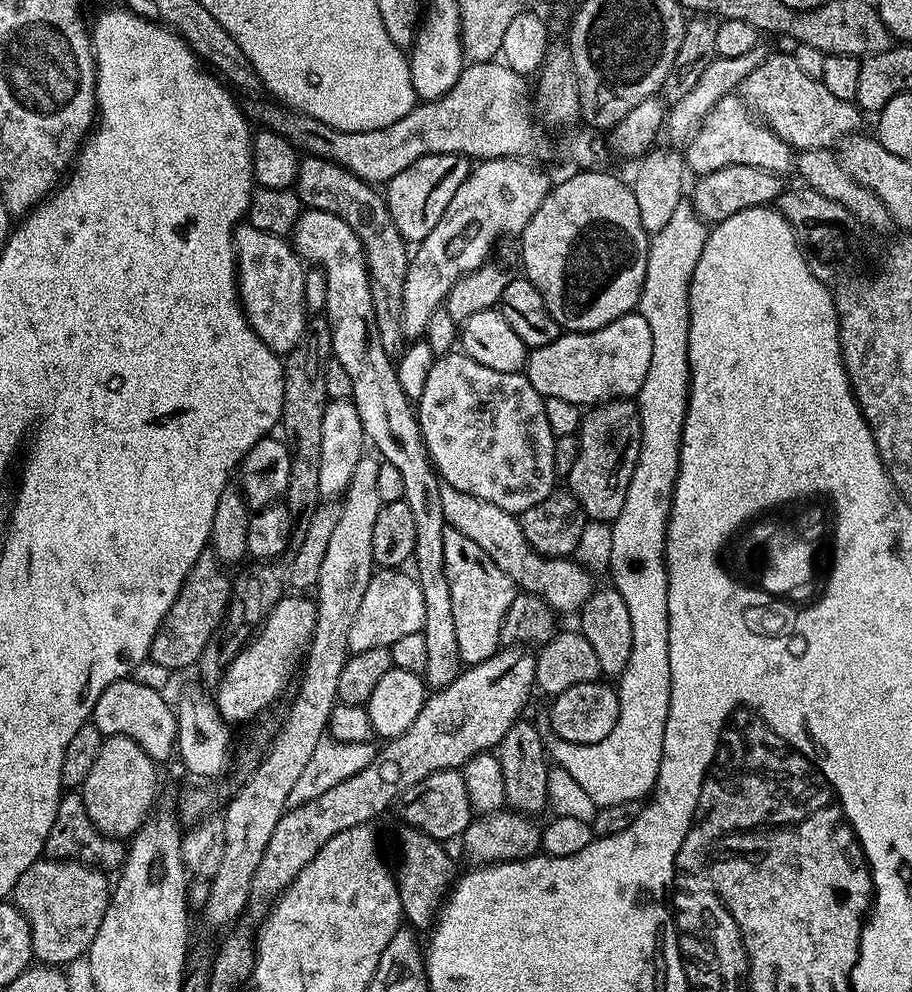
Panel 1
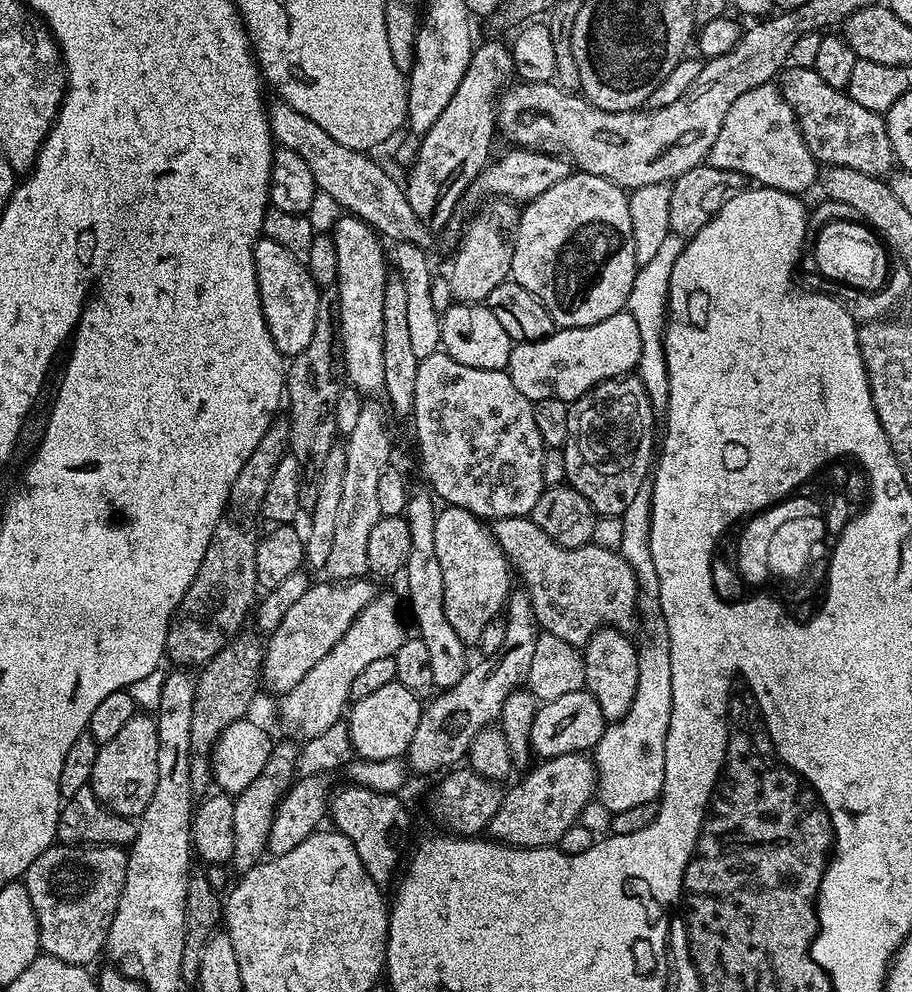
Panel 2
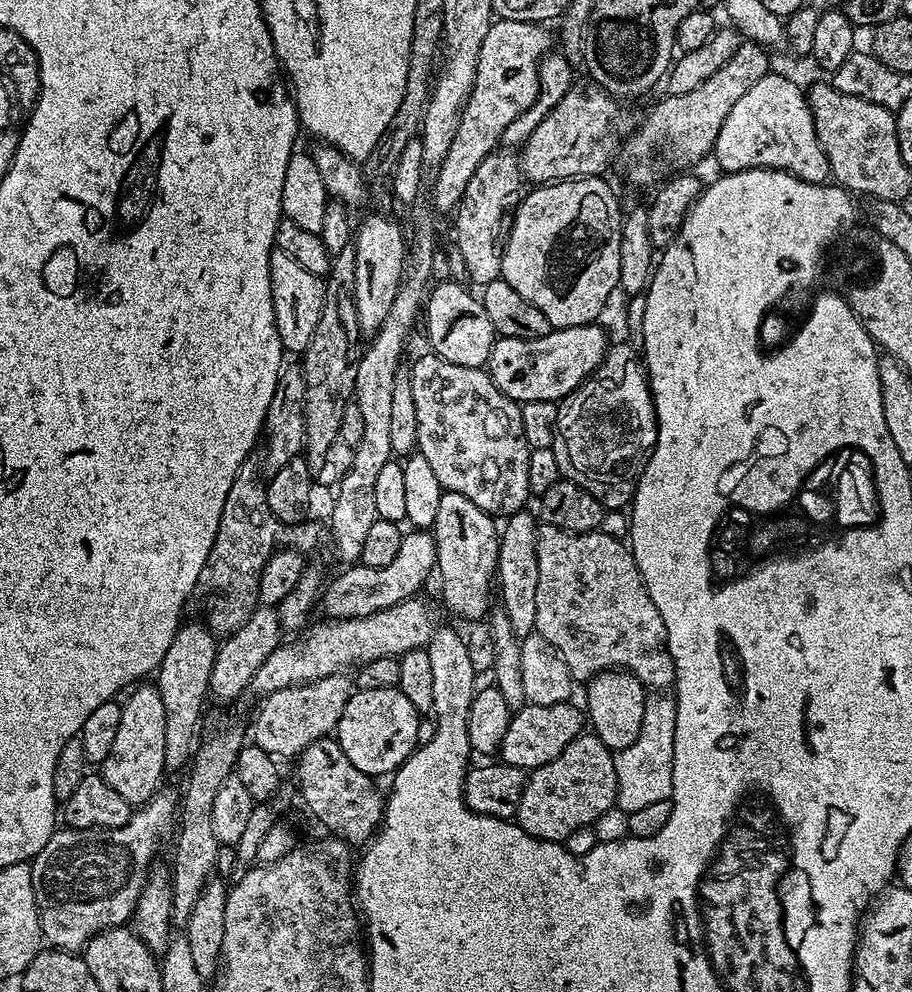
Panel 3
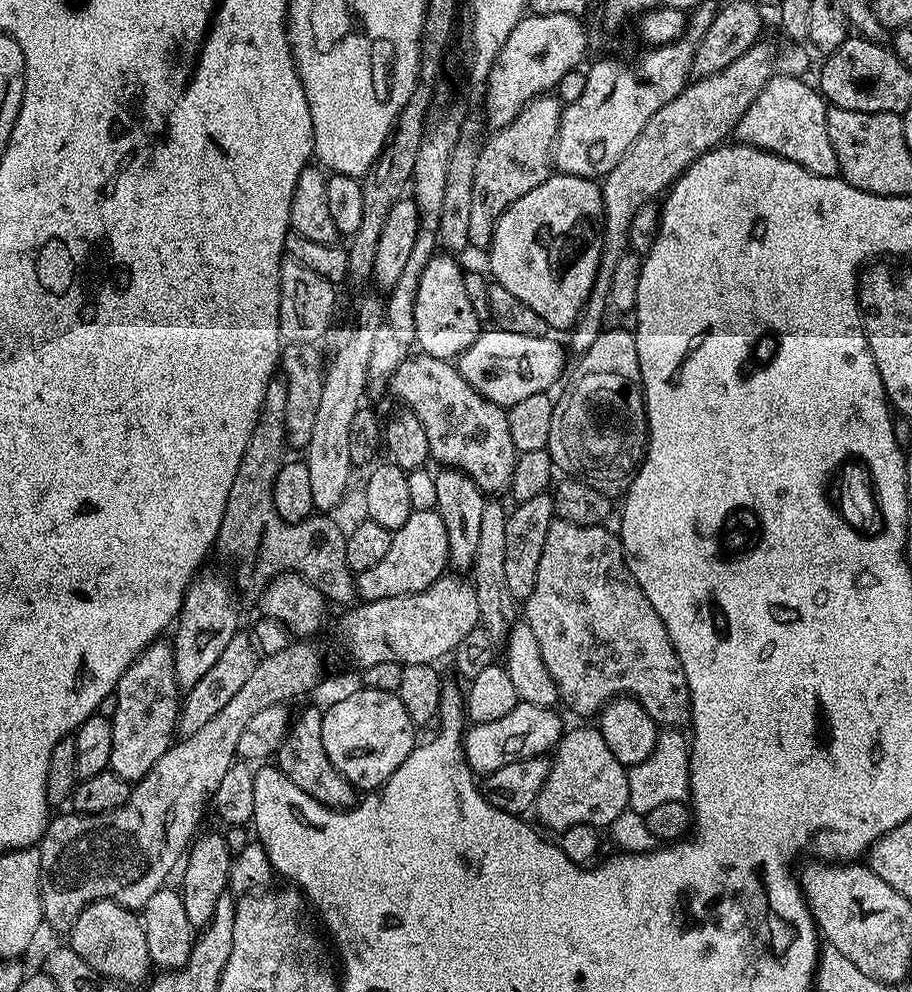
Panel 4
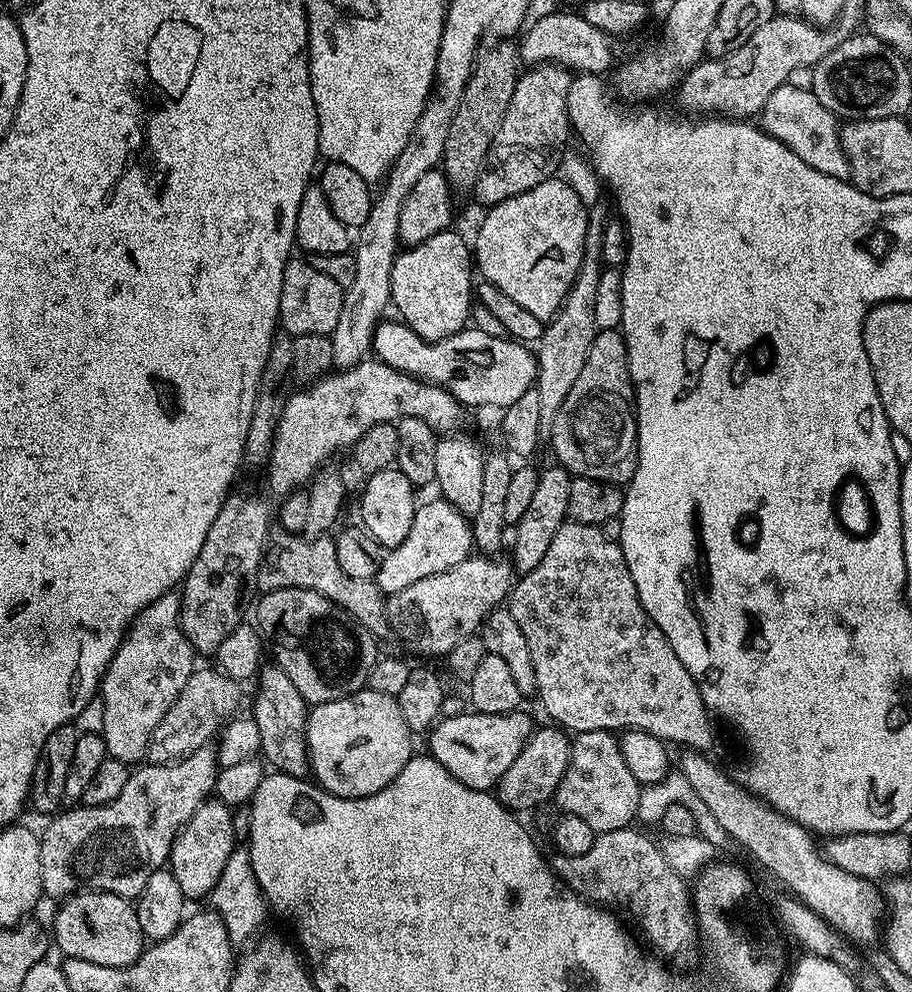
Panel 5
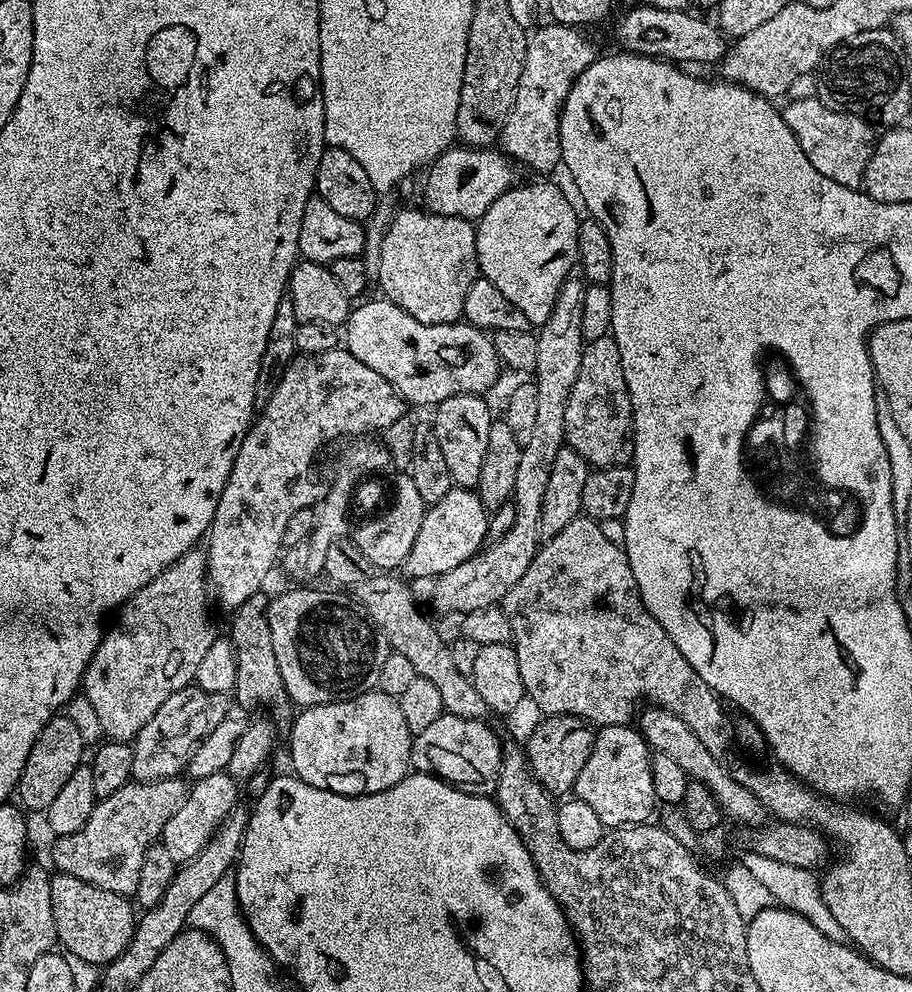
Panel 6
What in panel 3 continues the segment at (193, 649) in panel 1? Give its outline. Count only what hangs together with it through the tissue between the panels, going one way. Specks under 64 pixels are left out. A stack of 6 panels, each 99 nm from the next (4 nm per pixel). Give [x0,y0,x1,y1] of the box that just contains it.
[194,458,329,637]

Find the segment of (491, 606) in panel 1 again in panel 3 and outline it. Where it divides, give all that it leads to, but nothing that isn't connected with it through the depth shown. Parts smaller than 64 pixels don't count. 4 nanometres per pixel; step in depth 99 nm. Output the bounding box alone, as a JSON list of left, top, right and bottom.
[431,492,500,622]

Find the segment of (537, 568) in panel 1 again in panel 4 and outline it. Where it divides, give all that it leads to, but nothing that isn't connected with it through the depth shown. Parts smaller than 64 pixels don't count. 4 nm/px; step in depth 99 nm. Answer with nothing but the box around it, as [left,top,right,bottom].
[522,519,692,726]

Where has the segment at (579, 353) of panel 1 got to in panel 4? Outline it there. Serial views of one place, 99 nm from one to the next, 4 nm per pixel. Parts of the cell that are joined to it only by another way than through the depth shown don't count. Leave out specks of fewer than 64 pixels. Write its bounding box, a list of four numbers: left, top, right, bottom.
[458,330,564,410]

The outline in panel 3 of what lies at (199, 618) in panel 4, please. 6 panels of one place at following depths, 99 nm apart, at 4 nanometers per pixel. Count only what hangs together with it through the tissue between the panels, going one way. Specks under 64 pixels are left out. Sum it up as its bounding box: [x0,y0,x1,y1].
[154,623,218,769]

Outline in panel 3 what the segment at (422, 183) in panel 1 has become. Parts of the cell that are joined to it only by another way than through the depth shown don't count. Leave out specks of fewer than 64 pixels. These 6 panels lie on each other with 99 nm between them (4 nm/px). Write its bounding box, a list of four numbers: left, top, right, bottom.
[431,19,554,213]

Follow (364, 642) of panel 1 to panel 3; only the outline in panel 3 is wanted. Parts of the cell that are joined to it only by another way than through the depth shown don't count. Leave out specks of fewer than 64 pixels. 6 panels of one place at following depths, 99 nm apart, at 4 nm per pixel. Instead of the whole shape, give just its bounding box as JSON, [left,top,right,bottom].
[250,674,350,758]

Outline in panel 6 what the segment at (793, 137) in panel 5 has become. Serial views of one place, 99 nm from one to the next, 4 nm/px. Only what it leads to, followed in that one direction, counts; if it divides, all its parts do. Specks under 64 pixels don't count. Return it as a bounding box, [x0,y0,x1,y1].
[782,98,878,188]

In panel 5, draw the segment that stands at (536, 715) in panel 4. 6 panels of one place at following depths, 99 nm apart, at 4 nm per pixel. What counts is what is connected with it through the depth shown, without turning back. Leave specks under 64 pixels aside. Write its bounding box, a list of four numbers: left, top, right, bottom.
[427,710,534,792]

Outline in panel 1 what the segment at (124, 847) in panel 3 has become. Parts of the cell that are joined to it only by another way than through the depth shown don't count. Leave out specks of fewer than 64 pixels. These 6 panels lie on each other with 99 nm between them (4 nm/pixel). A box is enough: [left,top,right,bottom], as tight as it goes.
[10,858,110,966]

